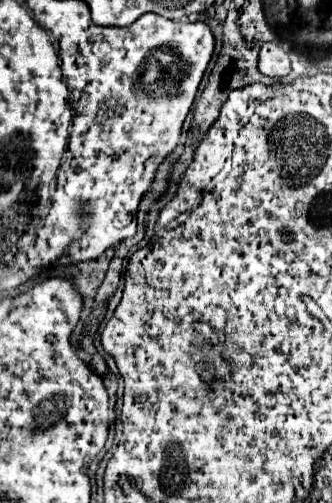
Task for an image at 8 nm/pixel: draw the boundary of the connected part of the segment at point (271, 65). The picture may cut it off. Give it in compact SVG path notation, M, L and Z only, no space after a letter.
M264 43L260 49L258 69L262 75L268 77L284 77L290 73L290 57L280 45Z

